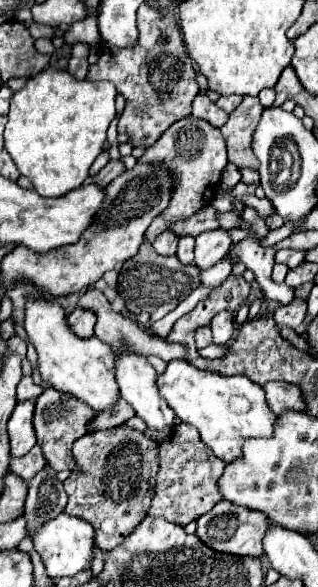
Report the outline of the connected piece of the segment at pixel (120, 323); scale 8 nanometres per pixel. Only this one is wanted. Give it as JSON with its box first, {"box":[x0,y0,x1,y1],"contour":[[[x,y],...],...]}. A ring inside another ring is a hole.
{"box":[78,290,188,362],"contour":[[[88,290],[80,296],[80,302],[78,302],[80,308],[86,308],[86,310],[92,310],[96,316],[98,316],[98,322],[94,326],[94,332],[96,332],[96,338],[100,338],[102,342],[110,344],[114,348],[114,352],[124,352],[128,350],[130,354],[140,354],[140,356],[148,356],[148,354],[154,354],[154,356],[160,356],[164,362],[168,360],[174,360],[174,358],[186,358],[188,354],[188,348],[184,344],[176,344],[176,342],[168,342],[166,338],[160,338],[156,334],[150,334],[146,332],[144,328],[138,326],[136,320],[130,320],[126,316],[122,316],[120,312],[114,312],[110,302],[106,300],[106,296],[100,292],[100,290]]]}

